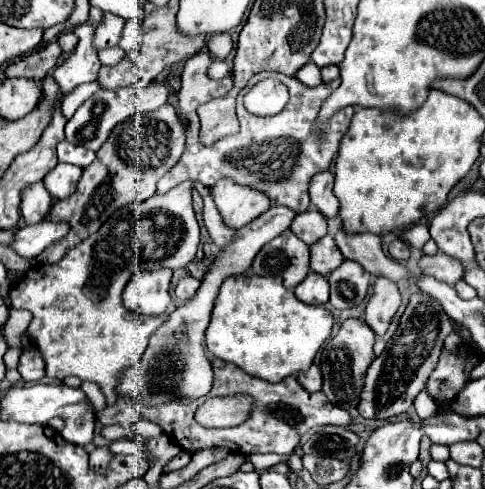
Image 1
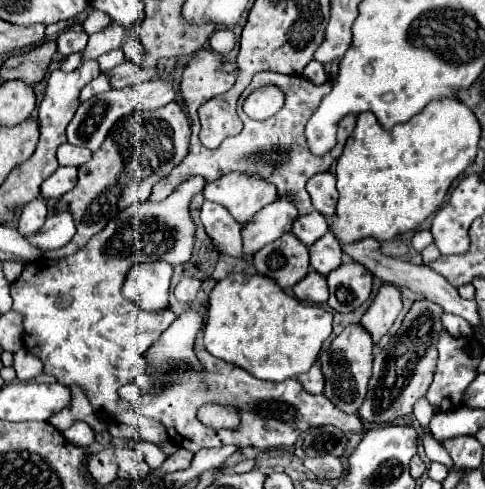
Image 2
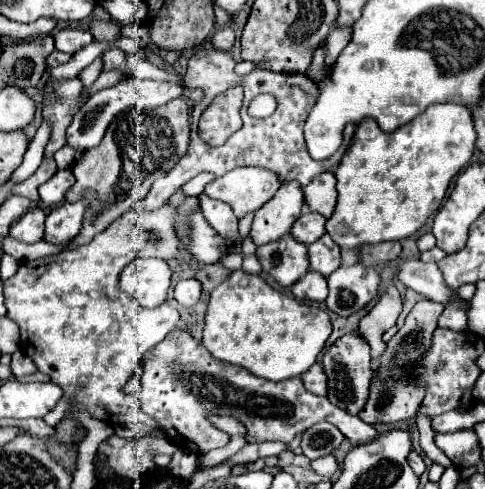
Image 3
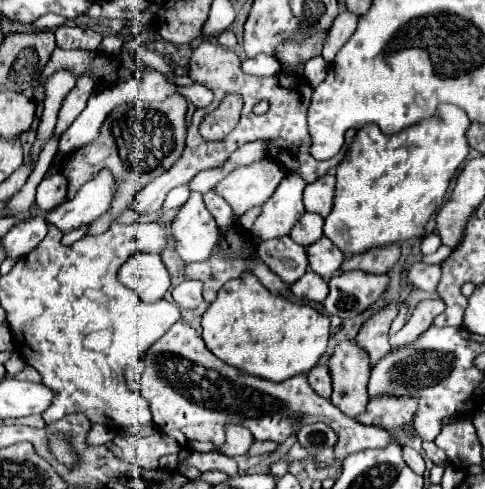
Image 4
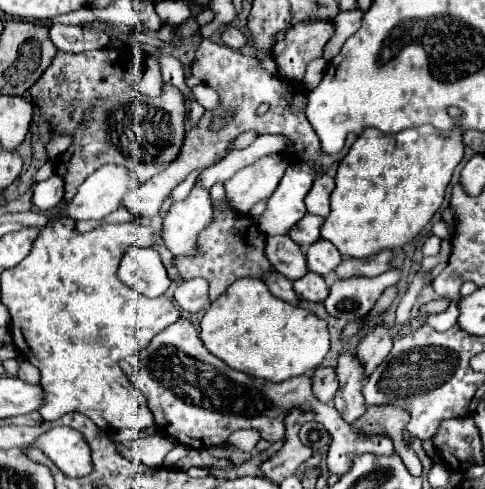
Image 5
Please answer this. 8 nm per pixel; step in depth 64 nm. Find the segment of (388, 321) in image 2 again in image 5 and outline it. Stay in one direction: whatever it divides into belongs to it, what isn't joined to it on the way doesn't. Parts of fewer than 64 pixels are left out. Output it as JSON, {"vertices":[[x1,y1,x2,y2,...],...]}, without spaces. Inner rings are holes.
{"vertices":[[376,324,360,342,356,348,356,356,358,360,362,360,364,368,366,368,366,376,384,360,384,356,388,356,388,352,392,350,392,334,388,324]]}

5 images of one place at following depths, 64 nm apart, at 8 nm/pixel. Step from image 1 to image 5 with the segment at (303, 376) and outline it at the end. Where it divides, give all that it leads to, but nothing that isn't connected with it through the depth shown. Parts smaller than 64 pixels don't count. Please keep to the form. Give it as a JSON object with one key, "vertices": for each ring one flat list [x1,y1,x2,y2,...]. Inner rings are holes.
{"vertices":[[316,368,314,374,312,374,312,390,314,390,314,396,322,402,332,402,332,396,336,394,336,374,334,374,334,368]]}

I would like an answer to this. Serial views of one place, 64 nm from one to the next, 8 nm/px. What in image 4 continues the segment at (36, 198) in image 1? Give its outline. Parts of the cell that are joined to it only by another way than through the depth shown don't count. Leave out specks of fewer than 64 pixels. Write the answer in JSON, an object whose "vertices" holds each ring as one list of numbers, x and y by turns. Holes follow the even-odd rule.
{"vertices":[[28,216,26,220,22,220,20,224,16,224,2,240,4,248,6,248,6,256,20,260,22,256,26,256,28,252,32,252,46,236,48,226,46,220,42,216]]}

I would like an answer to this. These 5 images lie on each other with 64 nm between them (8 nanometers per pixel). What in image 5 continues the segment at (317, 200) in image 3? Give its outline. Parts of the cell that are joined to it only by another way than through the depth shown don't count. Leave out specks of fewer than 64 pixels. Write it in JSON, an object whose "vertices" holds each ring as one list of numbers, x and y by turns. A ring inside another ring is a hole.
{"vertices":[[322,174,314,180,310,192,306,194,306,208,310,214,318,214,326,218,330,214,330,194,334,190,334,178,330,174]]}

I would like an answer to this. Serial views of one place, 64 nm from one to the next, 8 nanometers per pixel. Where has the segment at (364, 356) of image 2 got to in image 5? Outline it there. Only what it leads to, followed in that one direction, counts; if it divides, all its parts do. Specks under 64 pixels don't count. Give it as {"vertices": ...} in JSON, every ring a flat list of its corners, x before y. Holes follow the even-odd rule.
{"vertices":[[342,352,336,364,336,376,340,386,332,404,344,420,354,422,366,412,366,402,362,396,362,386,366,382,364,364,352,352]]}

